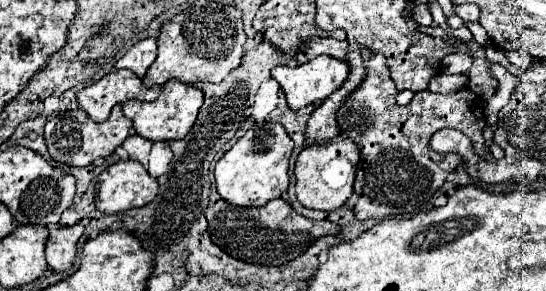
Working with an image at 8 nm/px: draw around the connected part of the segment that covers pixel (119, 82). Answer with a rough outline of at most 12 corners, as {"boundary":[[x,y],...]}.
{"boundary":[[117,70],[77,92],[95,122],[131,98],[151,102],[145,86],[131,70]]}

